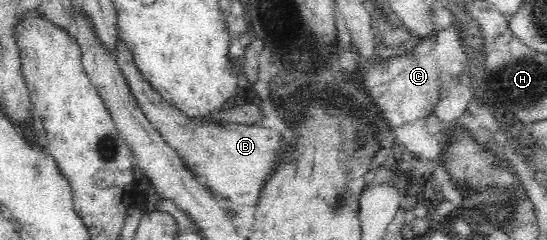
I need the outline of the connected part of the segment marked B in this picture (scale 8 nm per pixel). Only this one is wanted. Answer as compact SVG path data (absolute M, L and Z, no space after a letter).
M118 41L115 59L148 120L176 150L199 183L224 203L256 205L264 180L273 170L273 163L284 145L280 133L262 126L262 123L238 124L228 120L212 120L212 115L188 116L175 105L168 104L156 88L146 81L134 63L131 49L121 41Z

